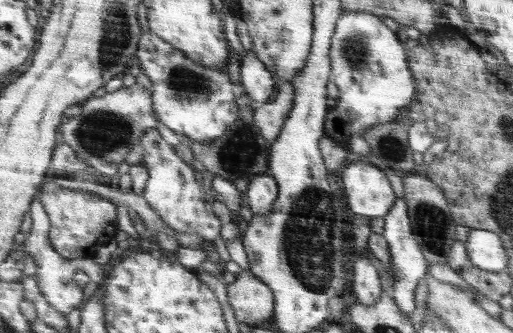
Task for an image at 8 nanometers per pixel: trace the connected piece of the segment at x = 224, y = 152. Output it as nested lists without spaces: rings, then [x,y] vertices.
[[[243,92],[238,96],[239,119],[229,127],[227,133],[219,139],[192,143],[192,150],[200,169],[209,171],[214,177],[223,177],[223,179],[228,179],[232,182],[243,179],[243,177],[251,179],[257,176],[257,173],[265,173],[271,147],[268,141],[261,135],[260,127],[255,123],[254,111],[257,108],[255,101]]]

